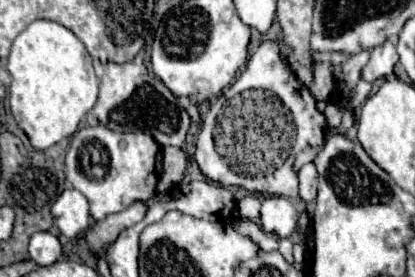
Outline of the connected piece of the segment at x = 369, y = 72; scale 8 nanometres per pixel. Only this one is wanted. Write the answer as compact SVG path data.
M386 41L384 45L370 51L370 61L362 67L360 75L362 75L364 81L372 83L376 79L382 79L382 77L390 75L396 63L398 63L396 47L390 41Z

